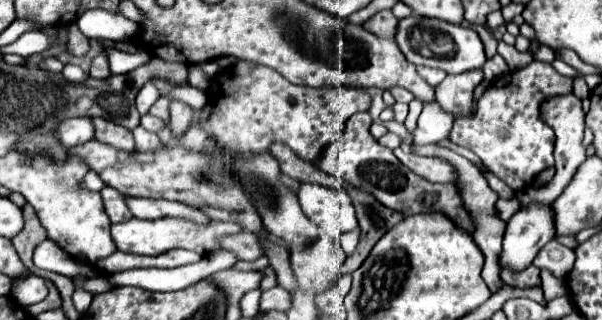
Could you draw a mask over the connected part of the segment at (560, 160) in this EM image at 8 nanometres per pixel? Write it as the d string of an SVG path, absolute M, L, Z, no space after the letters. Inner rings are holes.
M559 94L559 96L549 96L543 100L541 104L541 118L545 124L549 124L555 132L555 168L557 174L555 178L543 186L529 186L517 192L517 200L521 206L529 206L533 202L537 204L551 204L565 188L567 184L573 180L575 172L579 170L579 166L585 162L585 148L581 146L583 140L583 130L585 130L585 112L583 112L583 104L581 98L577 98L575 94Z

